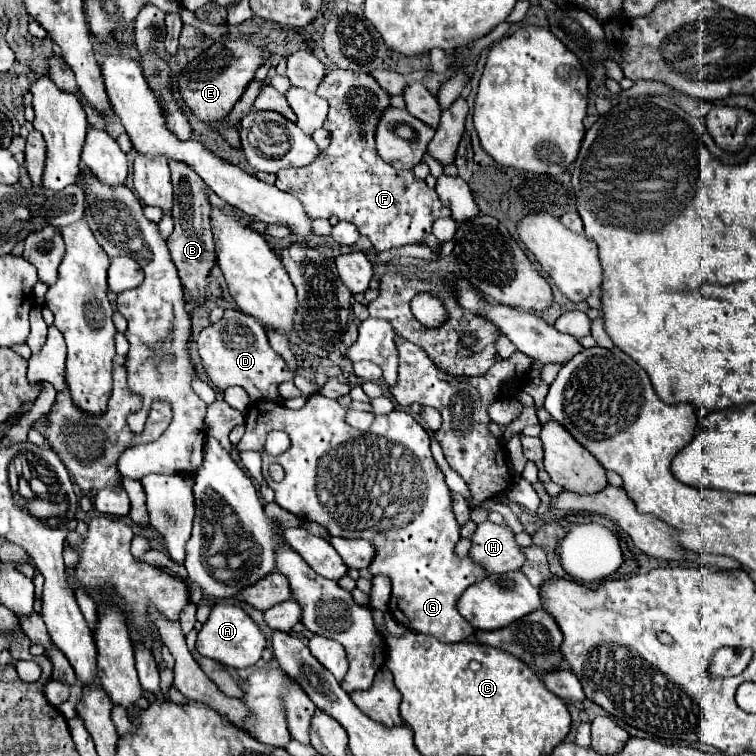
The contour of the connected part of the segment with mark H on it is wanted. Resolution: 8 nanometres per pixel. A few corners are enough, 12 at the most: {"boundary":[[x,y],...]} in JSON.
{"boundary":[[506,526],[476,528],[468,558],[486,574],[518,570],[526,560]]}

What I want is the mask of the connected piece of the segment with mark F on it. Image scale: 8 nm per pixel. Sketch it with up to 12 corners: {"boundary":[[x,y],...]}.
{"boundary":[[332,70],[330,146],[276,188],[306,216],[352,222],[382,252],[450,216],[436,190],[386,164],[374,128],[390,98]]}

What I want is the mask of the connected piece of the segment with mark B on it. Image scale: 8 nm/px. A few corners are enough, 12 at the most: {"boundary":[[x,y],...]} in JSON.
{"boundary":[[170,160],[168,250],[196,306],[216,264],[206,184]]}

